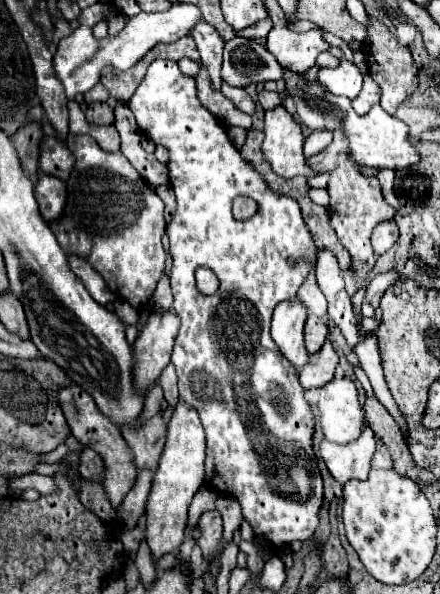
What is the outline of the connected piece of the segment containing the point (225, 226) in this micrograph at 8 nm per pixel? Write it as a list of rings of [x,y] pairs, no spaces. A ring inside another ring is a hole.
[[[154,60],[128,106],[144,136],[166,146],[170,152],[170,186],[178,206],[166,234],[172,254],[172,308],[182,322],[174,342],[172,362],[178,374],[180,398],[198,410],[206,430],[206,484],[238,498],[242,514],[252,524],[254,534],[264,536],[270,548],[286,548],[294,540],[304,542],[314,536],[318,510],[322,506],[322,476],[312,450],[314,414],[304,400],[298,372],[282,356],[270,336],[272,308],[286,298],[294,298],[310,268],[316,264],[316,246],[302,220],[300,206],[294,198],[272,192],[266,180],[256,170],[250,170],[250,164],[230,142],[226,126],[218,124],[216,116],[200,104],[196,80],[182,74],[176,62]],[[240,194],[258,202],[258,212],[248,220],[236,220],[232,216],[232,200]],[[290,256],[294,264],[288,262]],[[198,266],[212,268],[220,278],[220,290],[214,296],[204,296],[196,290],[194,270]]]

